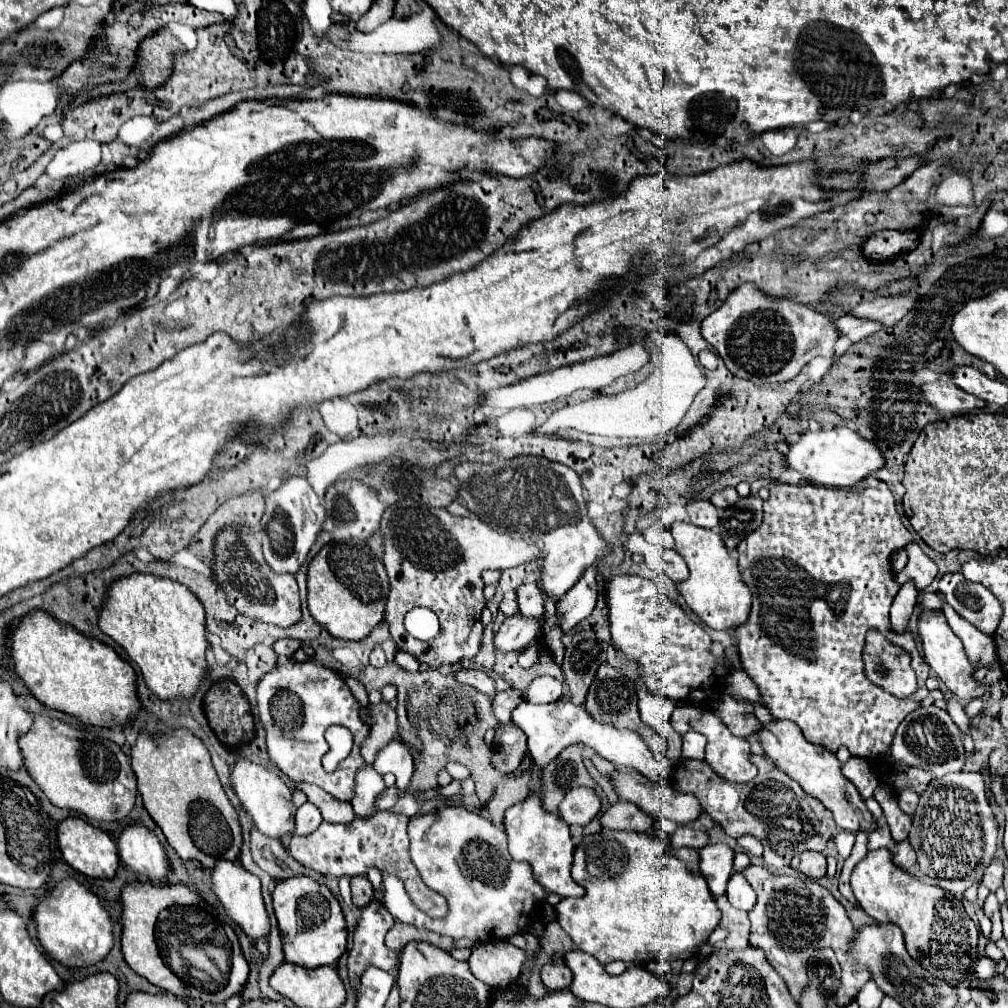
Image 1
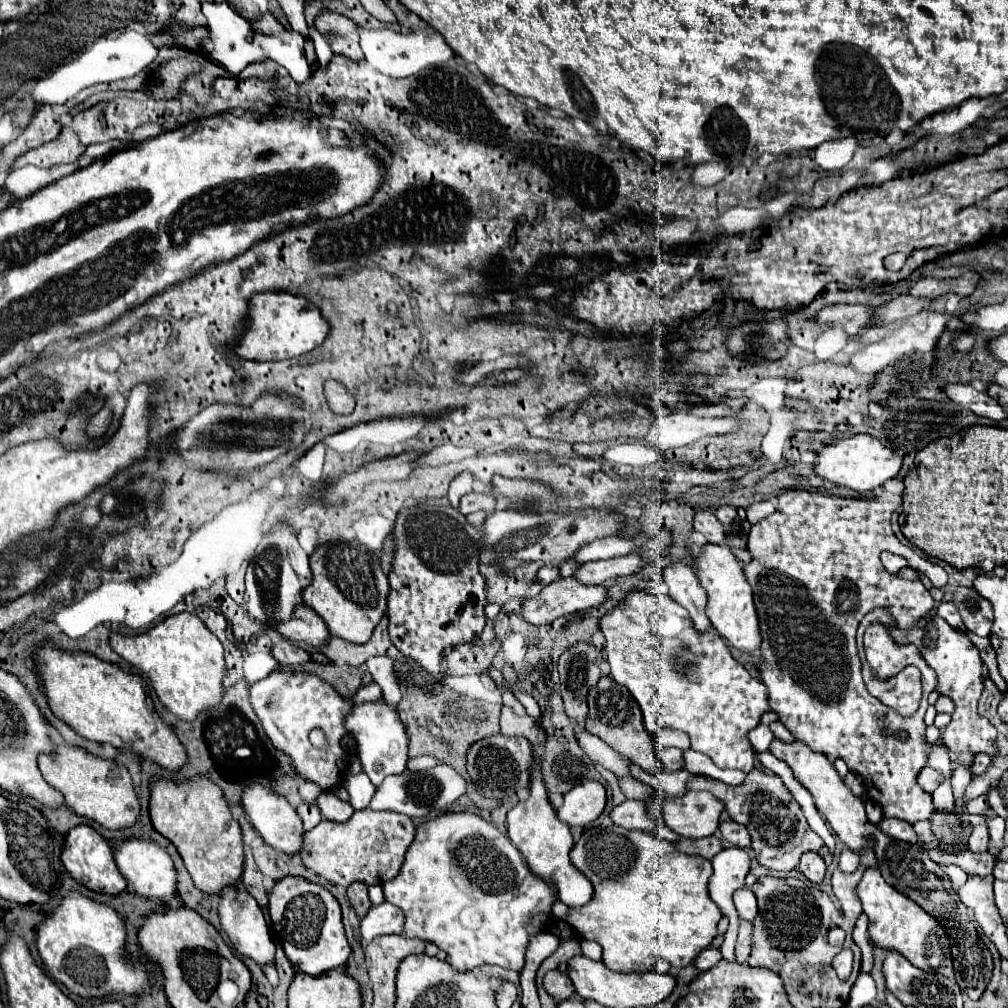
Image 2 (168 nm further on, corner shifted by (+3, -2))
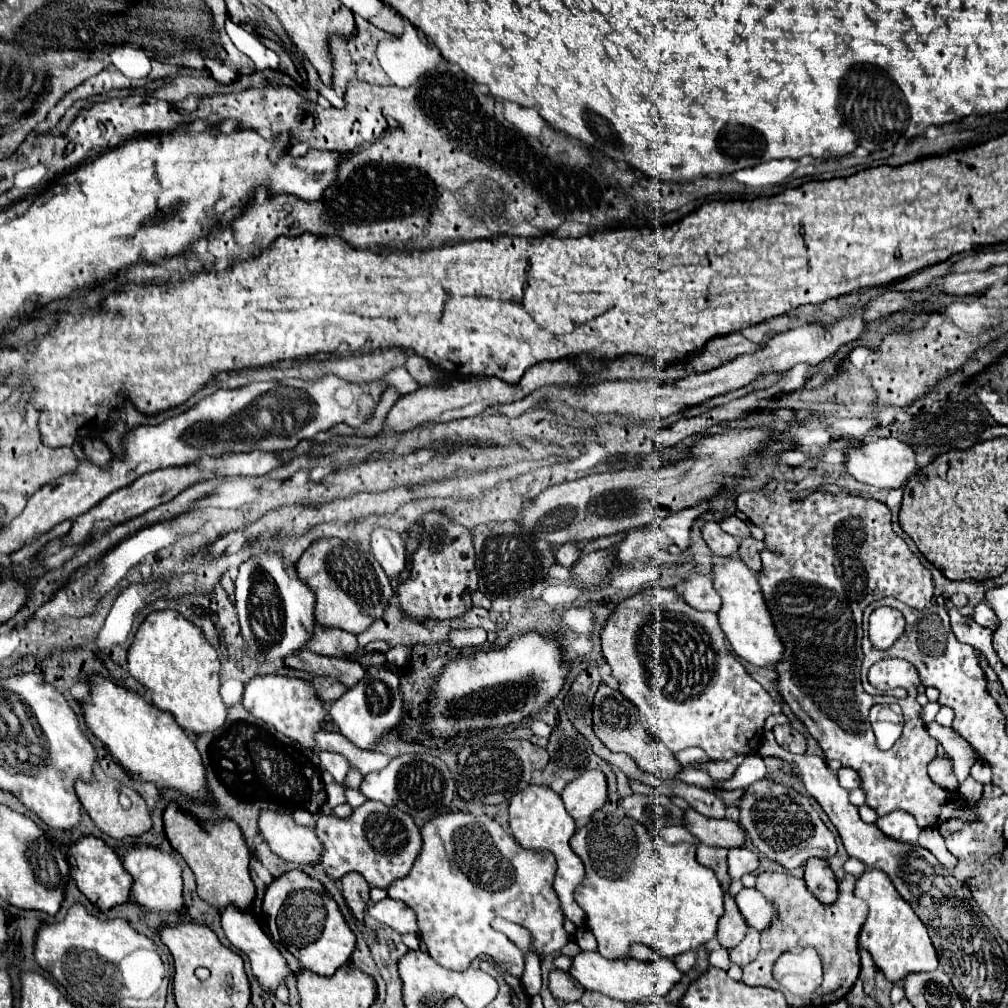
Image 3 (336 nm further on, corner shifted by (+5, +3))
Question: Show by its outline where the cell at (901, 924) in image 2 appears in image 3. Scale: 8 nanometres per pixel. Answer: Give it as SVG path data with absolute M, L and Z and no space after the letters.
M876 869L864 871L854 885L854 895L868 903L868 917L860 931L860 945L866 947L876 963L876 967L886 975L888 981L898 981L908 973L934 971L938 967L936 949L930 941L926 925L894 889L888 875Z

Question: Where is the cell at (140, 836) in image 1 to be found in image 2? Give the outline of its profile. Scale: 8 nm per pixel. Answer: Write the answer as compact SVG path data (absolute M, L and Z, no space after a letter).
M130 838L116 850L114 860L116 860L120 874L128 882L128 892L134 892L144 898L160 900L160 902L170 902L176 896L178 874L176 874L174 862L172 862L170 854L156 842L142 840L142 838Z

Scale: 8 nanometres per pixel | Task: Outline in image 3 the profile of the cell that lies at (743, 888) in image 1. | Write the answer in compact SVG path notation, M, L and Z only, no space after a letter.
M742 889L736 895L736 905L738 905L740 913L744 915L746 923L752 925L752 927L756 927L758 931L762 931L764 927L768 927L768 923L774 917L772 905L756 889Z

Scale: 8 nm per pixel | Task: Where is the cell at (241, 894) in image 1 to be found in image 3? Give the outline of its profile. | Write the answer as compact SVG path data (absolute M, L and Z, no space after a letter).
M234 905L224 907L224 909L222 909L222 929L224 929L228 941L230 941L236 949L240 949L242 953L248 955L250 965L252 965L252 973L256 975L258 983L260 983L264 989L274 991L280 983L284 983L284 979L286 979L286 975L288 975L288 967L286 967L286 963L284 963L284 957L282 957L280 951L274 947L274 943L268 939L268 935L260 929L258 921L254 919L254 915L252 915L250 911L242 911L242 909L234 907Z

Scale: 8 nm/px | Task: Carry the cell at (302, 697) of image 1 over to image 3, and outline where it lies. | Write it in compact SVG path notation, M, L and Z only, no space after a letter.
M258 675L252 677L244 689L244 707L268 723L288 739L298 741L306 749L316 749L314 735L324 729L324 721L328 721L328 711L324 709L324 701L318 699L316 689L306 679L286 677L286 675Z

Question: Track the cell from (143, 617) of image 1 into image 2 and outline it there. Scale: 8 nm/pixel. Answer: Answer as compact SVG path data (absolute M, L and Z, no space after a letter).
M188 612L176 614L176 616L168 616L162 622L158 622L156 626L152 626L150 630L138 634L138 636L122 636L122 634L112 634L110 636L110 644L112 648L126 660L130 662L134 668L138 668L140 672L144 672L150 682L154 692L158 694L160 702L166 706L168 712L172 712L178 720L184 722L194 722L198 718L200 712L206 712L210 708L218 708L220 700L222 700L222 680L226 676L226 662L224 662L224 654L222 654L222 644L220 640L206 628L206 624Z

